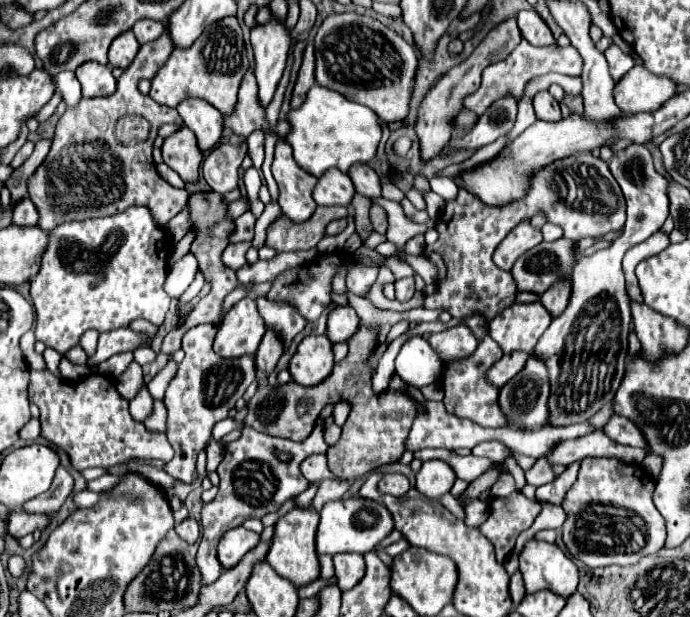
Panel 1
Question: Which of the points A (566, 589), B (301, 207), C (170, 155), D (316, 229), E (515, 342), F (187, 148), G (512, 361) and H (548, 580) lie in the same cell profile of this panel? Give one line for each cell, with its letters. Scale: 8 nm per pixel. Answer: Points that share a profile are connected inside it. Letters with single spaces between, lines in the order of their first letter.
A H
B
C F
D
E
G

